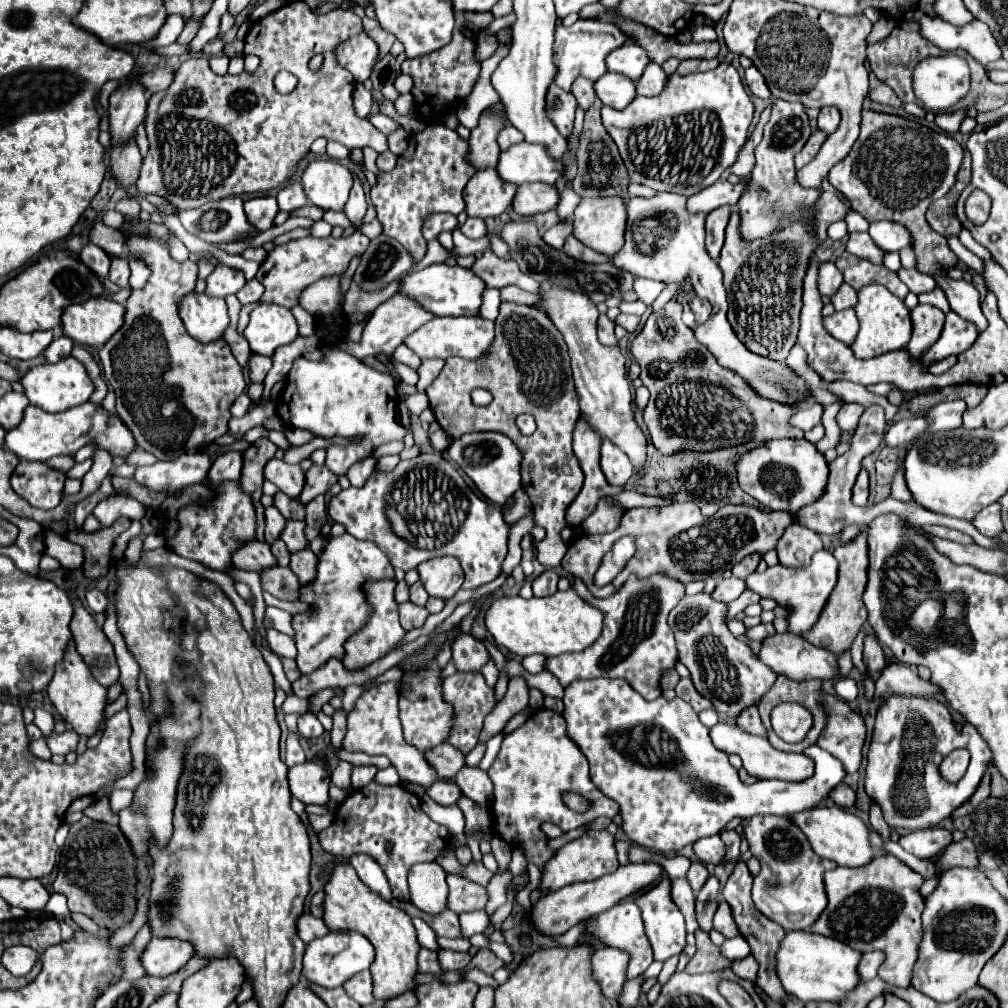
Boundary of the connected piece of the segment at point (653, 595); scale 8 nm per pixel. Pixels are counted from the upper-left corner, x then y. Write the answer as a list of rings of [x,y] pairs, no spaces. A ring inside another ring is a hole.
[[[651,576],[649,580],[627,580],[625,588],[619,588],[617,594],[599,600],[591,596],[583,580],[575,580],[575,592],[593,608],[605,614],[601,636],[583,652],[563,654],[545,660],[545,670],[549,670],[563,688],[575,680],[589,678],[623,678],[629,686],[639,692],[645,700],[655,700],[661,696],[659,680],[667,668],[673,668],[677,662],[677,648],[673,632],[667,626],[669,612],[685,596],[685,586],[667,576]]]

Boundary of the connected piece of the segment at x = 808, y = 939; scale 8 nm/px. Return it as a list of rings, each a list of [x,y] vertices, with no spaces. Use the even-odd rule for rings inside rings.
[[[787,932],[777,952],[777,972],[783,988],[795,994],[801,1002],[841,1002],[861,982],[857,972],[861,956],[861,952],[827,936],[817,936],[813,932]]]

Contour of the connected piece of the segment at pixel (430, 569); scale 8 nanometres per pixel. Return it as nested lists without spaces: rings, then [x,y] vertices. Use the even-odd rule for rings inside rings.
[[[443,556],[421,562],[417,568],[429,596],[449,600],[463,584],[463,568],[457,558]]]

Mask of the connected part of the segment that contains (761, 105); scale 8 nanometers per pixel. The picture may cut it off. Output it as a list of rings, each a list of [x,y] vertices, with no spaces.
[[[747,88],[747,91],[749,93],[749,96],[752,100],[752,102],[754,103],[754,106],[755,106],[755,113],[754,113],[754,117],[753,117],[753,120],[751,122],[751,125],[749,127],[749,130],[748,130],[748,136],[751,135],[751,132],[754,130],[755,126],[757,125],[758,123],[758,120],[760,118],[760,115],[761,113],[763,112],[763,110],[768,106],[770,105],[773,101],[771,99],[768,99],[768,100],[761,100],[755,96],[753,96],[750,91],[748,90]]]

